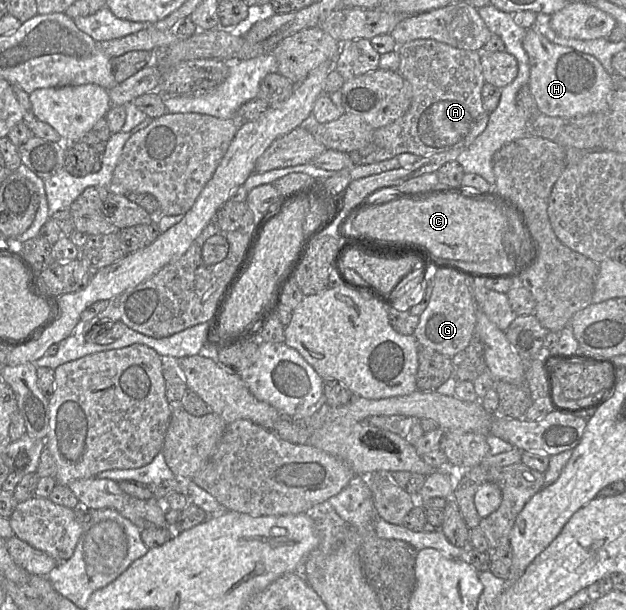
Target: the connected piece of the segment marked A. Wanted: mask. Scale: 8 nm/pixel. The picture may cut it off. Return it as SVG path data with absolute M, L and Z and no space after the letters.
M416 39L397 47L400 56L398 68L410 84L412 99L408 110L392 123L376 128L372 141L358 151L350 152L354 165L372 164L391 159L401 153L420 157L469 145L486 128L489 112L482 101L482 87L486 82L481 67L481 52L458 49L434 39Z

